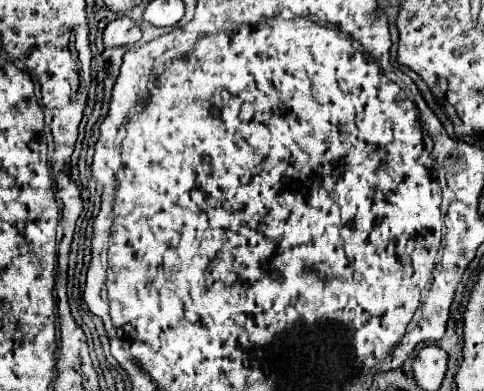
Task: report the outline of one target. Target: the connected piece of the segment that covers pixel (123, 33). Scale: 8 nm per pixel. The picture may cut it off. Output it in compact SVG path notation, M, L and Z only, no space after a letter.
M122 16L122 18L112 20L106 26L106 30L102 34L102 42L108 48L114 48L114 46L132 46L132 44L136 44L140 40L140 36L142 36L140 26L134 20L130 20L128 16Z

